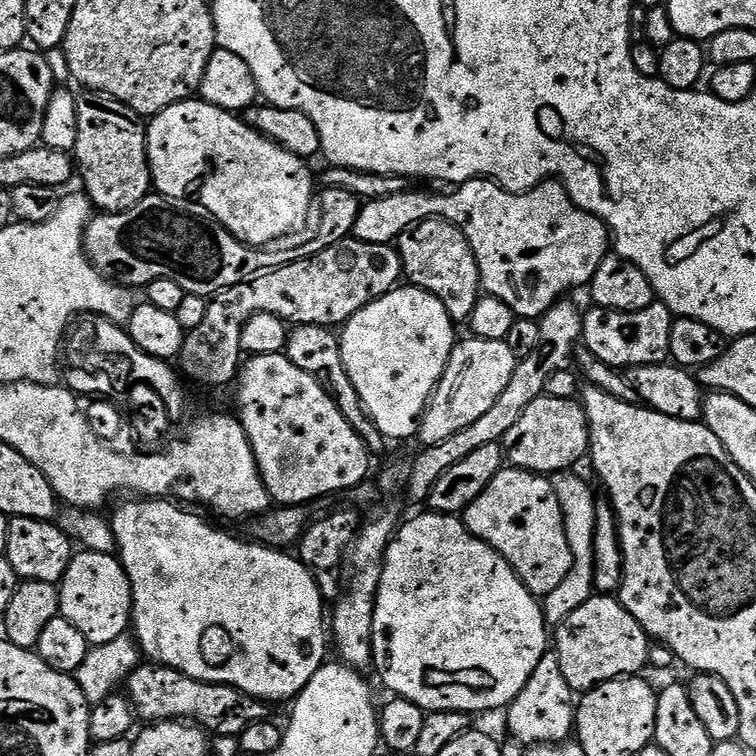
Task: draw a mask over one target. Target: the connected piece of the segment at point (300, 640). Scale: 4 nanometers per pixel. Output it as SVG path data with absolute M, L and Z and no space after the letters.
M128 498L124 505L110 516L110 523L116 539L116 552L120 565L126 570L132 587L132 623L131 631L134 639L140 645L141 653L149 661L159 661L163 667L173 668L184 672L190 678L200 680L204 684L225 684L234 686L255 700L273 702L272 700L291 701L314 678L314 674L326 662L324 656L330 652L330 632L326 627L326 597L320 592L318 582L312 577L311 570L304 565L304 561L295 555L279 548L267 548L251 539L239 540L212 524L207 524L200 516L191 516L180 508L175 508L164 498Z

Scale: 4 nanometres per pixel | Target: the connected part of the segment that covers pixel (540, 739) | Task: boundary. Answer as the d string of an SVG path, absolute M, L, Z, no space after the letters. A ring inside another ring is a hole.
M555 651L545 652L542 662L534 666L534 674L530 674L526 686L522 686L520 693L506 709L506 722L513 735L511 737L522 744L554 744L567 741L574 730L572 699L574 700L572 687L562 674L562 666L558 666Z

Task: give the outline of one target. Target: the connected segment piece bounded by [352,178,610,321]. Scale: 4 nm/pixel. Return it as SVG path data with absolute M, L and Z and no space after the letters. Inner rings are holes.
M481 178L468 180L451 189L449 196L436 192L411 192L405 190L386 198L367 201L354 222L352 236L371 244L392 244L411 224L438 216L458 226L474 250L474 258L480 267L480 283L483 291L494 298L502 298L506 306L518 318L539 321L558 300L565 299L571 288L591 285L598 266L610 255L610 233L607 224L586 210L576 207L564 185L556 178L545 178L529 192L507 192L494 180Z

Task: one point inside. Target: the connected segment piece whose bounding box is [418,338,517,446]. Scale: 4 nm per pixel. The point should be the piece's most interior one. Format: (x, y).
(478, 370)

